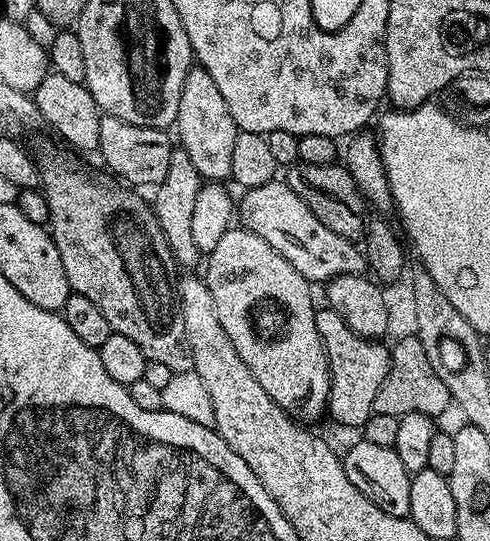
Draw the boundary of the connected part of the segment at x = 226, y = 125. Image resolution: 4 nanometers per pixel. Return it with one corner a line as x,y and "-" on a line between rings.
193,66
186,74
186,82
182,86
182,98
178,98
174,132
178,137
179,147
184,148
186,154
190,154
194,170
198,170
198,174
205,181
224,182
231,177
230,154
234,150
237,131
234,118
230,118
230,106
226,106
226,98
222,98
214,78
210,78
210,74
206,74
204,68

